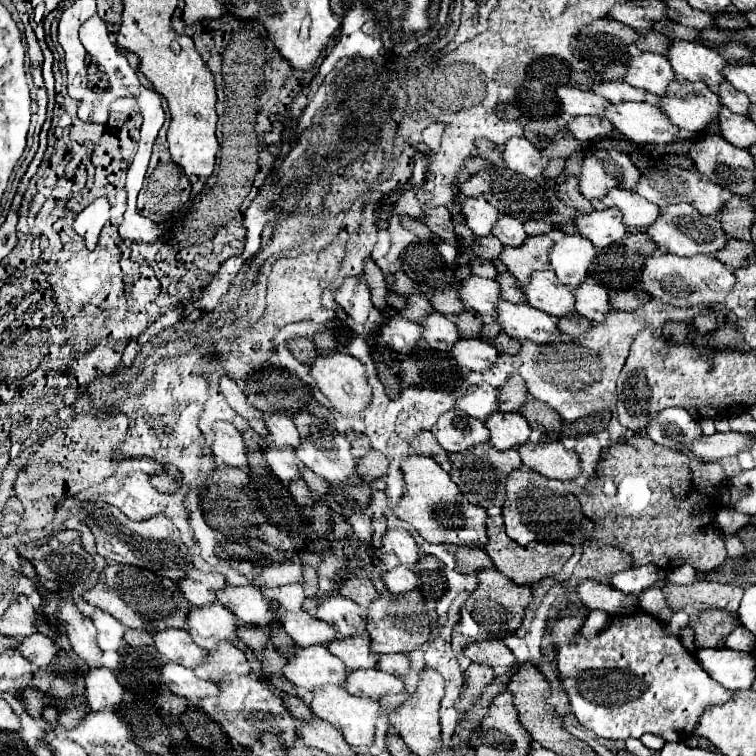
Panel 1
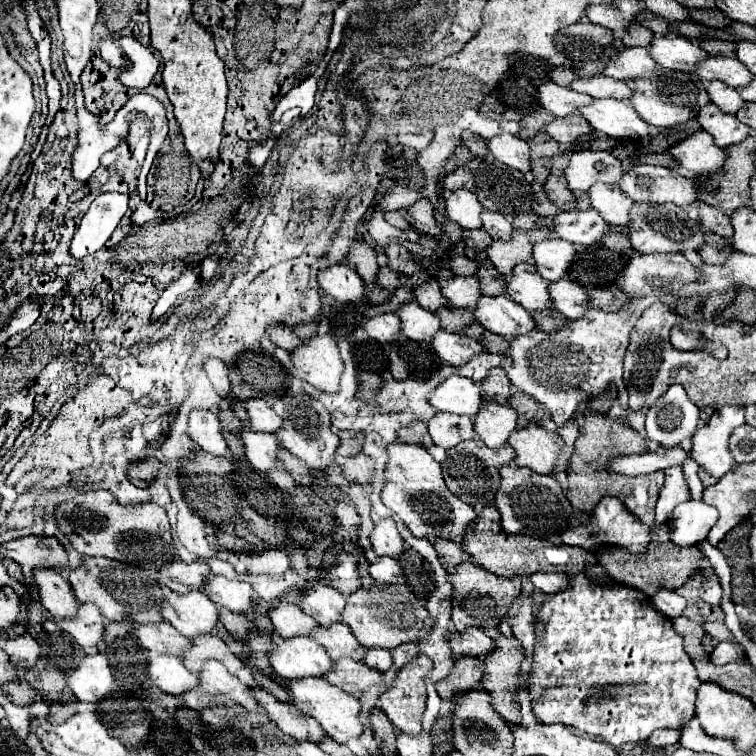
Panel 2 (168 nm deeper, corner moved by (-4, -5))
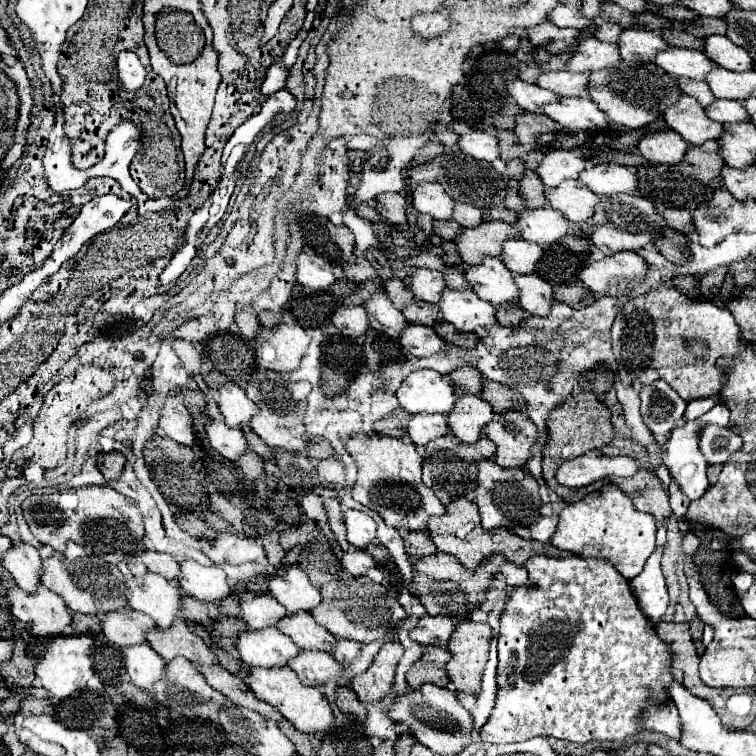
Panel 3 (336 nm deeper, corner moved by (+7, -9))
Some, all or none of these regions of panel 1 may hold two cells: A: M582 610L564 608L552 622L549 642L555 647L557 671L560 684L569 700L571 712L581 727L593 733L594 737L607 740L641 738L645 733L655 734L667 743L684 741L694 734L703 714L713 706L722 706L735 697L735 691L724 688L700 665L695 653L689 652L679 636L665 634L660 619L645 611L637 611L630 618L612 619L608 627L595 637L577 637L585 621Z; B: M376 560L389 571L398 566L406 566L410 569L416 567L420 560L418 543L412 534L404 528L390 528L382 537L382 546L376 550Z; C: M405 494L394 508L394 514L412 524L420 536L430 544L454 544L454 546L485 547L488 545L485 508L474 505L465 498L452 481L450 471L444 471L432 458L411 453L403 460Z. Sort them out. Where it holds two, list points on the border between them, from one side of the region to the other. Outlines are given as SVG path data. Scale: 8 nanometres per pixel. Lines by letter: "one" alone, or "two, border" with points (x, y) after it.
A: one
B: one
C: one

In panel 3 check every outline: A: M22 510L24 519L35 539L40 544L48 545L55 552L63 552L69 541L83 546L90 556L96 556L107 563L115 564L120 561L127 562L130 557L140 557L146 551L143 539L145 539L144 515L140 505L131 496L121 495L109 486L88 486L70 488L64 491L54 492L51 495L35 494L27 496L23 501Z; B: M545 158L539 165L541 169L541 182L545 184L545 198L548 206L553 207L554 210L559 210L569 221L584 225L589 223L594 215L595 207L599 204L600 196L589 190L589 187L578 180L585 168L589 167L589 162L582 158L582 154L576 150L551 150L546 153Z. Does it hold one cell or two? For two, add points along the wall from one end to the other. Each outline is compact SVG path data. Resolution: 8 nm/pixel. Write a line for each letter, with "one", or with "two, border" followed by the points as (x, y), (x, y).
A: one
B: two, border (577, 180), (575, 178), (565, 179), (554, 187), (546, 188)

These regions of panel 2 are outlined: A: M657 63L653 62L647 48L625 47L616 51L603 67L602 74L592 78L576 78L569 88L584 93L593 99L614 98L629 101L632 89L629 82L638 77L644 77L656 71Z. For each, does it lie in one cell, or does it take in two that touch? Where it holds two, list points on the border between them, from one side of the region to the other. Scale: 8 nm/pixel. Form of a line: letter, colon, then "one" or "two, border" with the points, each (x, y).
A: two, border (602, 74), (615, 78), (628, 82)

